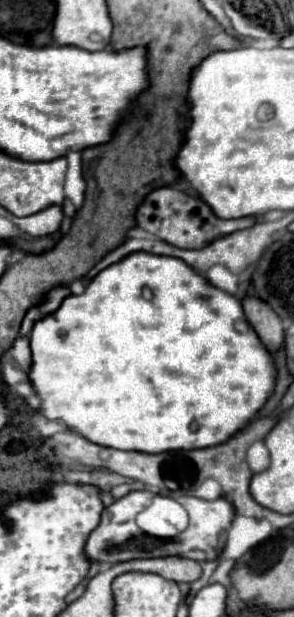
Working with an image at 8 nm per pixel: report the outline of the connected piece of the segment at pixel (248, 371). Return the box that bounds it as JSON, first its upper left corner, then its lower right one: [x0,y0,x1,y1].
[28,252,274,454]

